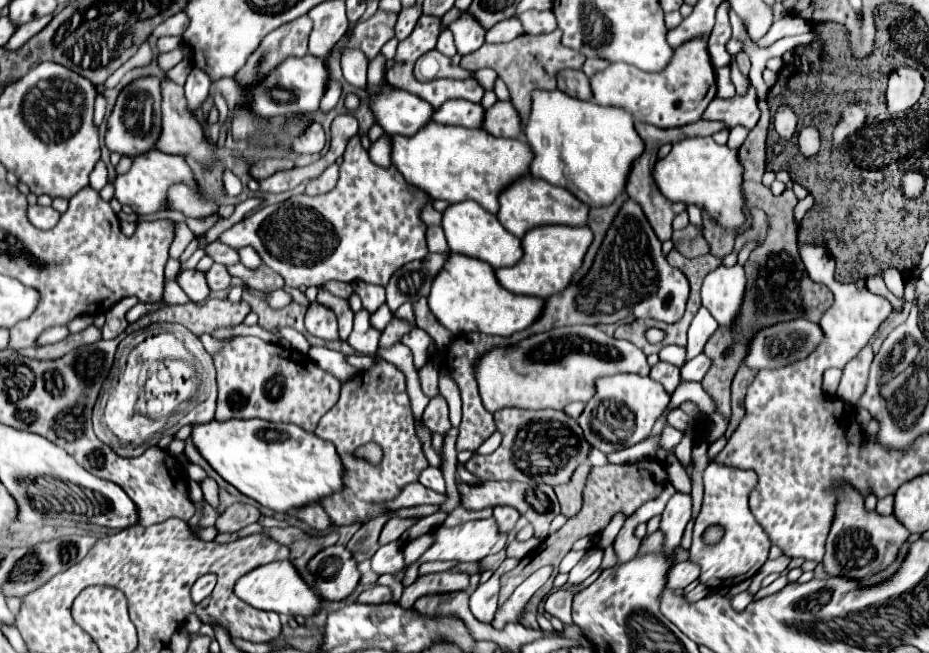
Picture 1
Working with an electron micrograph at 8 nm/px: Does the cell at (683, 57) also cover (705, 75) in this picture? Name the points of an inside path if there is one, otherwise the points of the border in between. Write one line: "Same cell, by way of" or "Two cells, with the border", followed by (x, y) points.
Same cell, by way of (691, 68)

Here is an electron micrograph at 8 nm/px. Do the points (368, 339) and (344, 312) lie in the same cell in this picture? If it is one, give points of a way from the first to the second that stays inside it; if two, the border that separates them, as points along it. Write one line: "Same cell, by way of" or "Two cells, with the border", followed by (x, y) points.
Two cells, with the border (347, 341), (348, 336), (352, 333), (353, 330), (353, 321), (355, 313)

